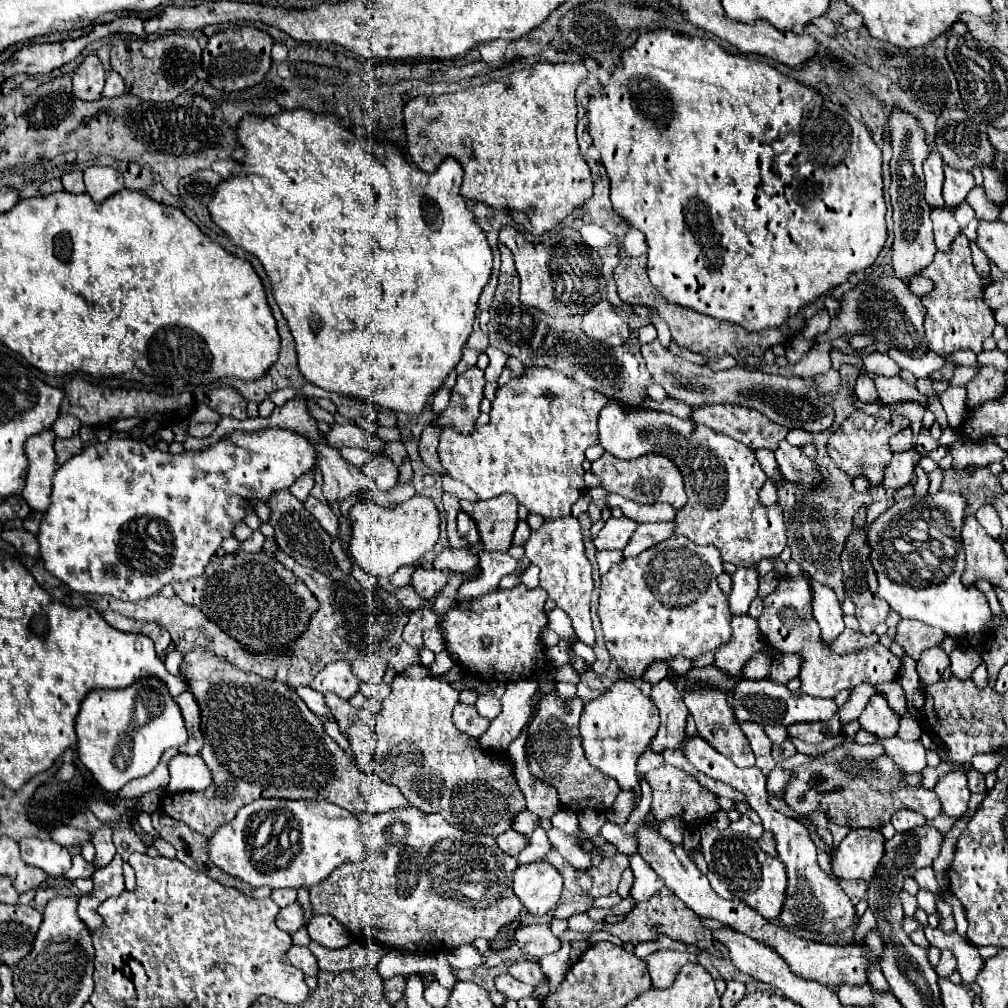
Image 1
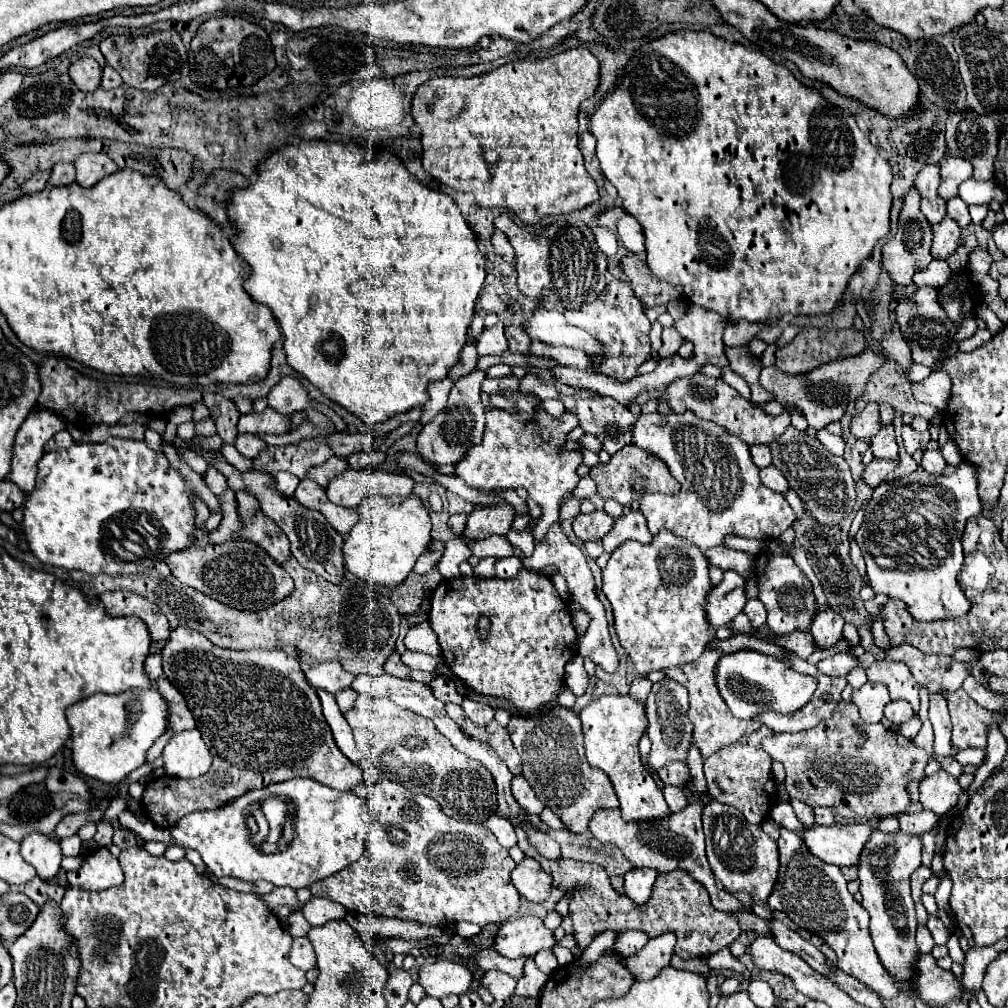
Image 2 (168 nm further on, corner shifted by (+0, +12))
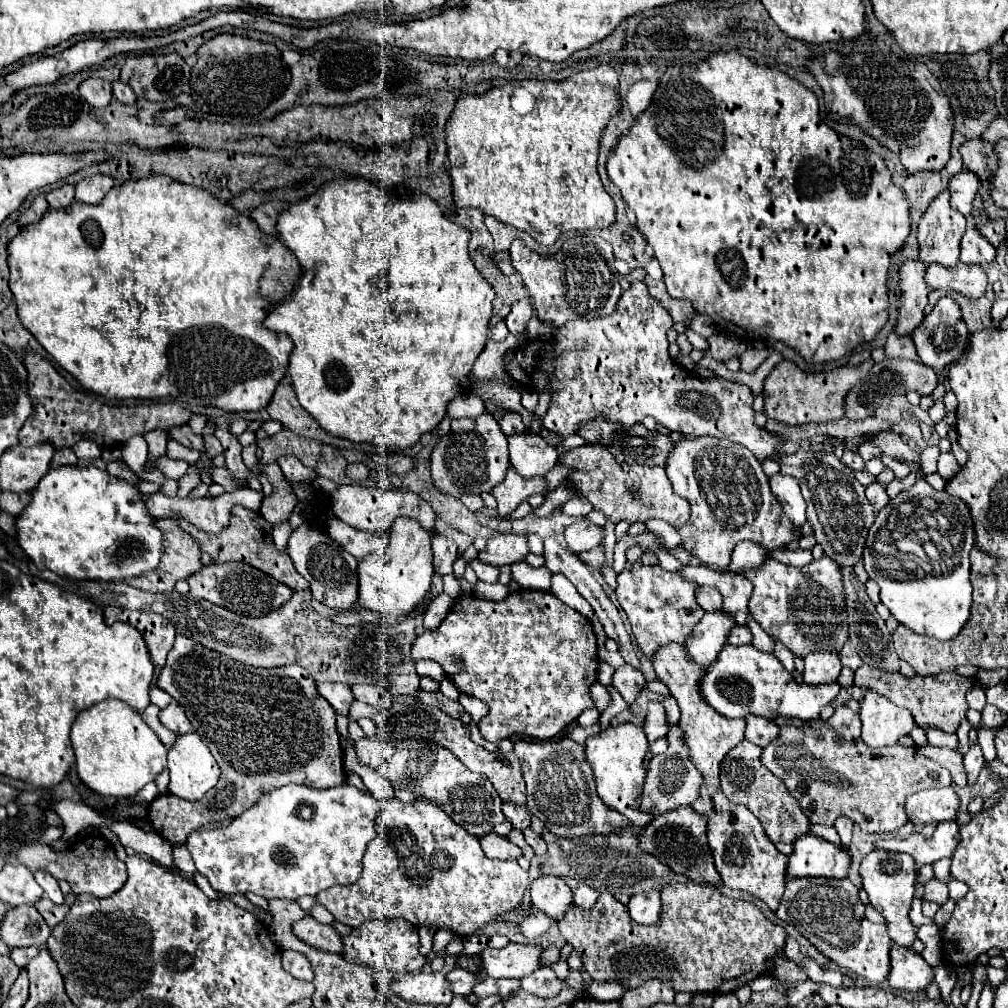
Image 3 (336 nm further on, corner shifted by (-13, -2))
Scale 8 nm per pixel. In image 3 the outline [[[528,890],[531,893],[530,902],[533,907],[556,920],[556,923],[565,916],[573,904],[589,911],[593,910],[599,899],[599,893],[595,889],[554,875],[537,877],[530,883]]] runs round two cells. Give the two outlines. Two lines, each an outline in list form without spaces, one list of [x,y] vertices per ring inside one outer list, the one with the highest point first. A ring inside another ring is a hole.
[[[541,875],[530,883],[528,890],[533,907],[556,920],[556,923],[574,904],[573,890],[562,877]]]
[[[564,878],[564,880],[570,884],[570,889],[573,890],[574,904],[577,904],[577,907],[581,907],[584,911],[593,910],[597,899],[599,899],[599,893],[585,884],[570,881],[568,878]]]

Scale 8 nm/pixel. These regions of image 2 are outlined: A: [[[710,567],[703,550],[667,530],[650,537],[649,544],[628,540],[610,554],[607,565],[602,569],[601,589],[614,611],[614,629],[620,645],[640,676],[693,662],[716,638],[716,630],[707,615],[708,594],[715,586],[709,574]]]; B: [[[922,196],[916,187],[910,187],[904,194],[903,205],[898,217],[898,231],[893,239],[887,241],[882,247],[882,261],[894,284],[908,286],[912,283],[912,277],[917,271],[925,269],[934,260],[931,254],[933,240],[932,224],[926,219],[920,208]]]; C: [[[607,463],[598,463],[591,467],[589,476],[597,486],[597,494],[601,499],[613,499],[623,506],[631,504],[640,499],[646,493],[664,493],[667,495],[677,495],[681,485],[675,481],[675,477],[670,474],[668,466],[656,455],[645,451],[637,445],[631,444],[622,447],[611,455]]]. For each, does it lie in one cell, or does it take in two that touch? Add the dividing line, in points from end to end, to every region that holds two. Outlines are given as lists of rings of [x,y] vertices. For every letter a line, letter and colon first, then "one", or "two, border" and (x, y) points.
A: one
B: one
C: one

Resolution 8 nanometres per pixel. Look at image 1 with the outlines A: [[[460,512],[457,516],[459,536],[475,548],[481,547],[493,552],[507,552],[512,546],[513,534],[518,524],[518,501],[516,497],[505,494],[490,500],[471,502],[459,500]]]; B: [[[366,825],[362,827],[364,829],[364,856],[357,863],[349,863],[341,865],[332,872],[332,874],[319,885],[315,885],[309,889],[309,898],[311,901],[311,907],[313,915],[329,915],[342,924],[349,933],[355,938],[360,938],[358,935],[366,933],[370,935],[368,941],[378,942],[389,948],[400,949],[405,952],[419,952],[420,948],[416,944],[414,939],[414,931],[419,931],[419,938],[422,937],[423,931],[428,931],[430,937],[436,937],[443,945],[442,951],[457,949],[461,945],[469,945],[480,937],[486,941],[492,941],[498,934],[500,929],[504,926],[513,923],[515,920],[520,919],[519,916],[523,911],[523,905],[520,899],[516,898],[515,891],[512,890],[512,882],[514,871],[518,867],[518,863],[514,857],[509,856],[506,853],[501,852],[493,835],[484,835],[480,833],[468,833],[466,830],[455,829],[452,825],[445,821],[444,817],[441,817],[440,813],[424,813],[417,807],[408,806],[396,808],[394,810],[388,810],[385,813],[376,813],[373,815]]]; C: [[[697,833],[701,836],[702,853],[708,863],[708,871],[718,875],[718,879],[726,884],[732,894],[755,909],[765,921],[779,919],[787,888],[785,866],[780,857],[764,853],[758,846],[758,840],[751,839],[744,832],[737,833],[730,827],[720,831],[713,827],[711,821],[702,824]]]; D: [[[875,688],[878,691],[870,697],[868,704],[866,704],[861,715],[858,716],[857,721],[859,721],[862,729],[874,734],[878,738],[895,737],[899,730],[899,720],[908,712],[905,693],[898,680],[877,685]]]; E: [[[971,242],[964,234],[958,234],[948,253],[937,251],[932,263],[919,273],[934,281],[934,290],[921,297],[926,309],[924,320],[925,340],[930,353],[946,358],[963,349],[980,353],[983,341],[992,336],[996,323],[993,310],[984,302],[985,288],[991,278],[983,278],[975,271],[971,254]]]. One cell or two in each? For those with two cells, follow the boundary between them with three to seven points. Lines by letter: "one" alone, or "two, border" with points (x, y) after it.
A: two, border (461, 510), (475, 522), (480, 546)
B: one
C: one
D: two, border (877, 692), (887, 700), (887, 705), (899, 719)
E: one

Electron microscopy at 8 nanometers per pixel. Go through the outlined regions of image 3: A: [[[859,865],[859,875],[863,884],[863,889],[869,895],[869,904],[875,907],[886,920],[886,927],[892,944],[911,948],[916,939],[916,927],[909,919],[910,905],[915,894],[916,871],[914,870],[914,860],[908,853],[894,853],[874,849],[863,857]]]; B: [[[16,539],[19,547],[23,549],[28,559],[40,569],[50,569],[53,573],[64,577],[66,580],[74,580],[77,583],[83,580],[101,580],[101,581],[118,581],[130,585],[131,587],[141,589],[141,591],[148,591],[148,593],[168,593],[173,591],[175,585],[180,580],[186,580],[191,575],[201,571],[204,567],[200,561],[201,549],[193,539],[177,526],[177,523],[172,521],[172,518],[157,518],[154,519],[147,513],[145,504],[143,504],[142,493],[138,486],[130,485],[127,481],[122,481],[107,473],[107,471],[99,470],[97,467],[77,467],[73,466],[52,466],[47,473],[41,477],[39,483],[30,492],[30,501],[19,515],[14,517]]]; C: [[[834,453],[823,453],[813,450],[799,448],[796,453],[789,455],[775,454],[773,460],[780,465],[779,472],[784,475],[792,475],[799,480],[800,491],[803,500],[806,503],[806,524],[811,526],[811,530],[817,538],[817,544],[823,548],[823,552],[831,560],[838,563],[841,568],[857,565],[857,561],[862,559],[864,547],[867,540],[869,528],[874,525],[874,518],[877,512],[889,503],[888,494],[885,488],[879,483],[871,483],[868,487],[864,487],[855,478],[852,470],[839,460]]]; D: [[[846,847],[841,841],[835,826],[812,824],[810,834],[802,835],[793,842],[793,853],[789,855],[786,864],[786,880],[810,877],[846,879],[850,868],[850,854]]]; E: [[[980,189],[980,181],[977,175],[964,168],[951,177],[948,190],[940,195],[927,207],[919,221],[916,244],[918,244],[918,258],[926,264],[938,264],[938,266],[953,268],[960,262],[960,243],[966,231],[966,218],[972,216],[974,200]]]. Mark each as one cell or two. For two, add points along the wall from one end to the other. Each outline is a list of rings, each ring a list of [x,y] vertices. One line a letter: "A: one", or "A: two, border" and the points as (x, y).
A: one
B: two, border (156, 520), (153, 525), (161, 533), (163, 541), (156, 567), (122, 581)
C: two, border (865, 487), (864, 496), (876, 513)
D: two, border (810, 834), (820, 836), (840, 848), (845, 848)
E: two, border (948, 190), (950, 205), (965, 218)

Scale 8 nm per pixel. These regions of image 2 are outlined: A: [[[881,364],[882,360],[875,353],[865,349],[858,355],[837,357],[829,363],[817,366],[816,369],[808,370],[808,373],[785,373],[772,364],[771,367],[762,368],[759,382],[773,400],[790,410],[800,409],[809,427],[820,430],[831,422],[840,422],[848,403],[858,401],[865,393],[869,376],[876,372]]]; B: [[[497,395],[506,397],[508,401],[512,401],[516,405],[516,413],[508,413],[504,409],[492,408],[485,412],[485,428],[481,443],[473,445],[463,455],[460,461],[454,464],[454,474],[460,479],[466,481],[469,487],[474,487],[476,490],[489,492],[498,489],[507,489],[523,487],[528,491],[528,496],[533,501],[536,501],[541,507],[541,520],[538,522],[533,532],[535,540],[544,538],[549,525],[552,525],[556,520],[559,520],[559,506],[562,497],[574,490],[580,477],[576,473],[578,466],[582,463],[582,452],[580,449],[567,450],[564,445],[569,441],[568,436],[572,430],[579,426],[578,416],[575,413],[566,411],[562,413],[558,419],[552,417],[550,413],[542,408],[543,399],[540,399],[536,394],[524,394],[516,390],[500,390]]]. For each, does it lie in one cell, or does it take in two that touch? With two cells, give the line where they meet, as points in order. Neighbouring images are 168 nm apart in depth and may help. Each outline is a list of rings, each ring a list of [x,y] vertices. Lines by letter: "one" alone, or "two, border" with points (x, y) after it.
A: one
B: one

